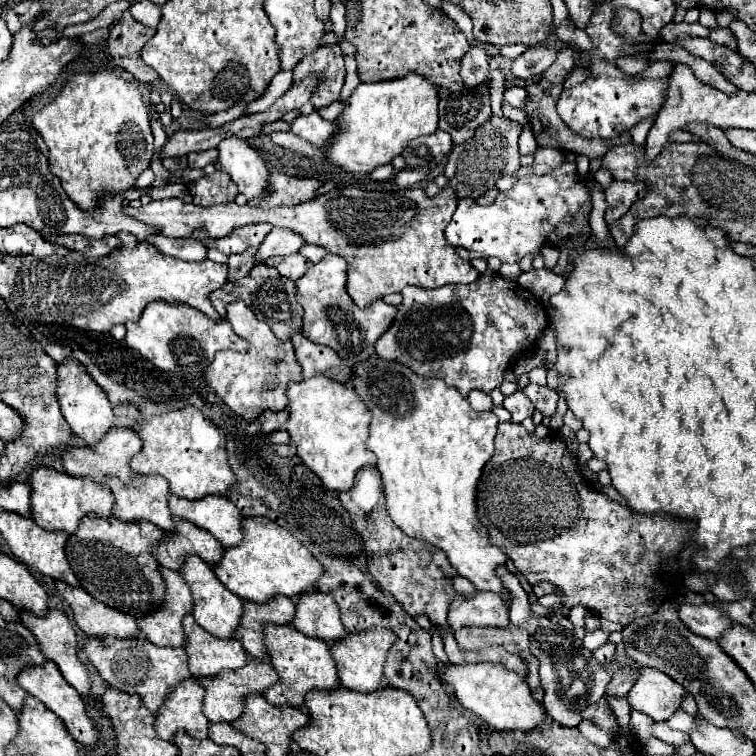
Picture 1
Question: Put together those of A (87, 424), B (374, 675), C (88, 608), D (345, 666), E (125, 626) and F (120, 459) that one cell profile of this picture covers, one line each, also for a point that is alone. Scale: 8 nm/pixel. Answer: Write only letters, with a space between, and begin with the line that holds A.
A
B D
C E
F

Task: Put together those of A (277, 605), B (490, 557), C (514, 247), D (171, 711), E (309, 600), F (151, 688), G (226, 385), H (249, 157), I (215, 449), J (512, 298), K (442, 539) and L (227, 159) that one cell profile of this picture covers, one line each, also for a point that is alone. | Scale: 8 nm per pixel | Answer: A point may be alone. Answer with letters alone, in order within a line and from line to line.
A
B K
C
D
E
F
G
H L
I
J

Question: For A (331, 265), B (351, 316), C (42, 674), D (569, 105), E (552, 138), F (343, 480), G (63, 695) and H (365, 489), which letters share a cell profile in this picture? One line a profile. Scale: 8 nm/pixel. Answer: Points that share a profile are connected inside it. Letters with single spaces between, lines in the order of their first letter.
A B
C G
D
E
F
H

